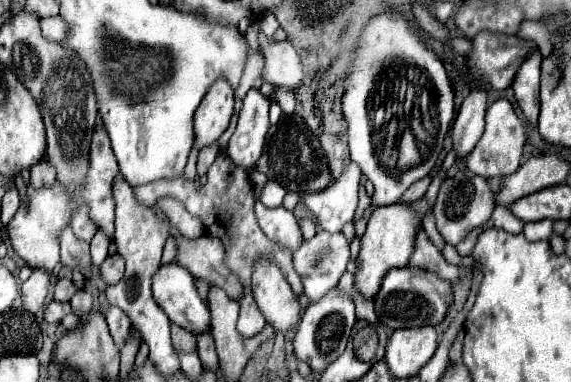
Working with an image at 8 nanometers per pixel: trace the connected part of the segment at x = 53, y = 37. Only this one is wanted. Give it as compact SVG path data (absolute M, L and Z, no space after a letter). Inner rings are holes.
M47 17L47 19L41 19L41 31L45 39L61 43L67 35L67 25L61 17Z

